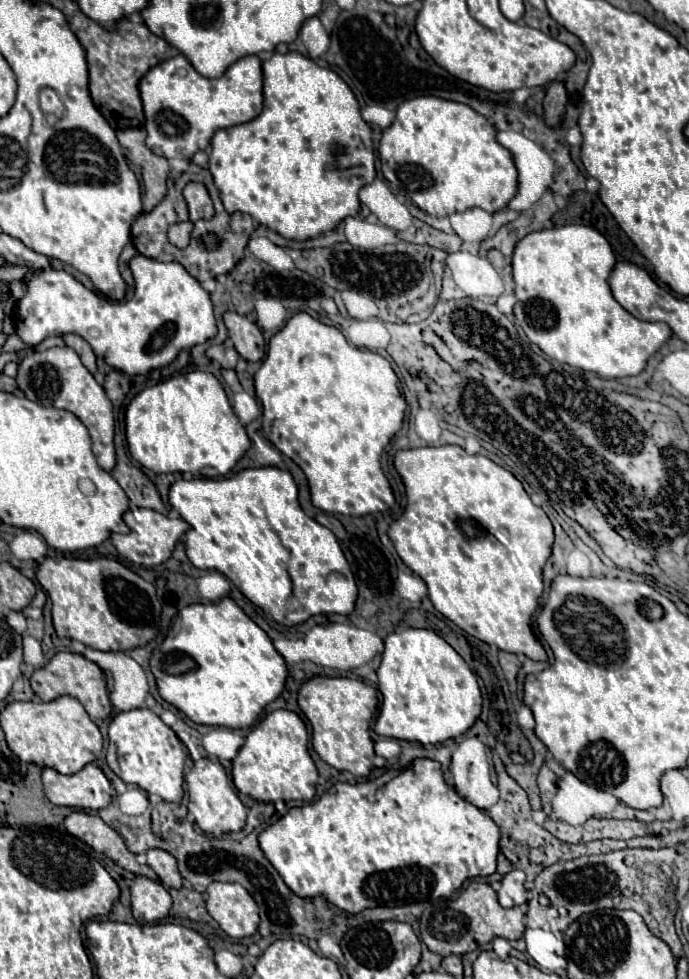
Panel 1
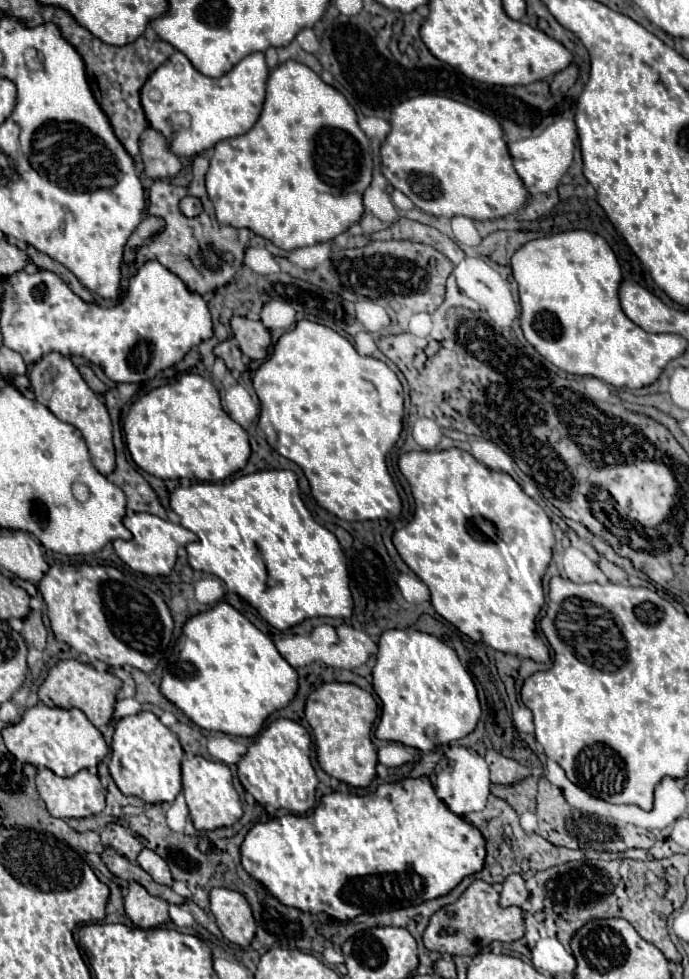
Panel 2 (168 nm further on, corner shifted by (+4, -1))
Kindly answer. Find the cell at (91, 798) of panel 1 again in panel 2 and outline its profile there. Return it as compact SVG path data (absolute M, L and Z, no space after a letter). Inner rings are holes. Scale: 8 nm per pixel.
M38 769L36 787L52 817L90 817L90 815L98 815L104 809L102 783L98 775L90 773L88 769L82 769L72 777L58 777L50 769Z

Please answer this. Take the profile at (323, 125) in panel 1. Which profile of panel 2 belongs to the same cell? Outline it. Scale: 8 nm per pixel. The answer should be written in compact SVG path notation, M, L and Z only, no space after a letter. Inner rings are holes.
M286 61L270 73L260 119L248 133L220 141L214 147L206 173L206 189L218 223L246 227L284 251L332 241L356 225L364 213L362 195L370 181L372 157L368 155L368 137L358 127L354 109L342 93L326 85L310 67L296 61Z

